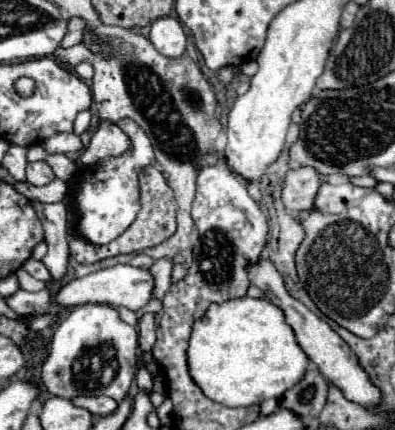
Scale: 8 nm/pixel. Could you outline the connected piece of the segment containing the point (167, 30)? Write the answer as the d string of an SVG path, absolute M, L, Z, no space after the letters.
M161 17L151 23L149 41L165 57L181 57L185 53L185 31L173 17Z

